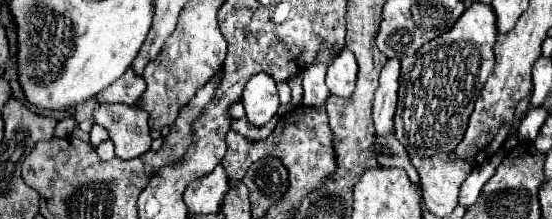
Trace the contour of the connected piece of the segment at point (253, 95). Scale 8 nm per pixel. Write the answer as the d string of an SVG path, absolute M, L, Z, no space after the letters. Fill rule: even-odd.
M260 72L254 74L248 84L244 86L244 100L246 108L246 118L254 126L262 126L268 120L274 118L278 110L278 92L276 92L276 82L270 74Z

